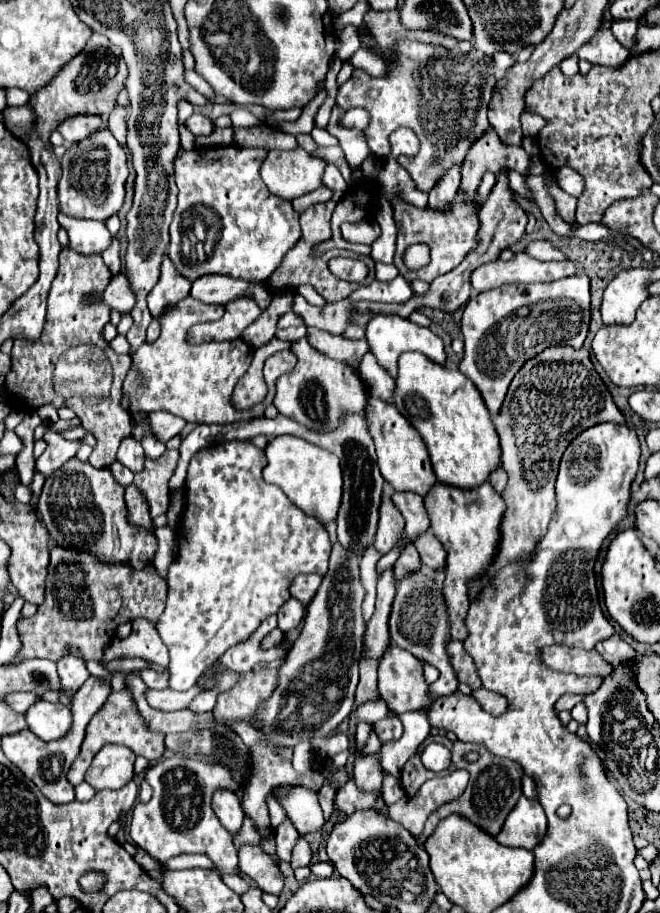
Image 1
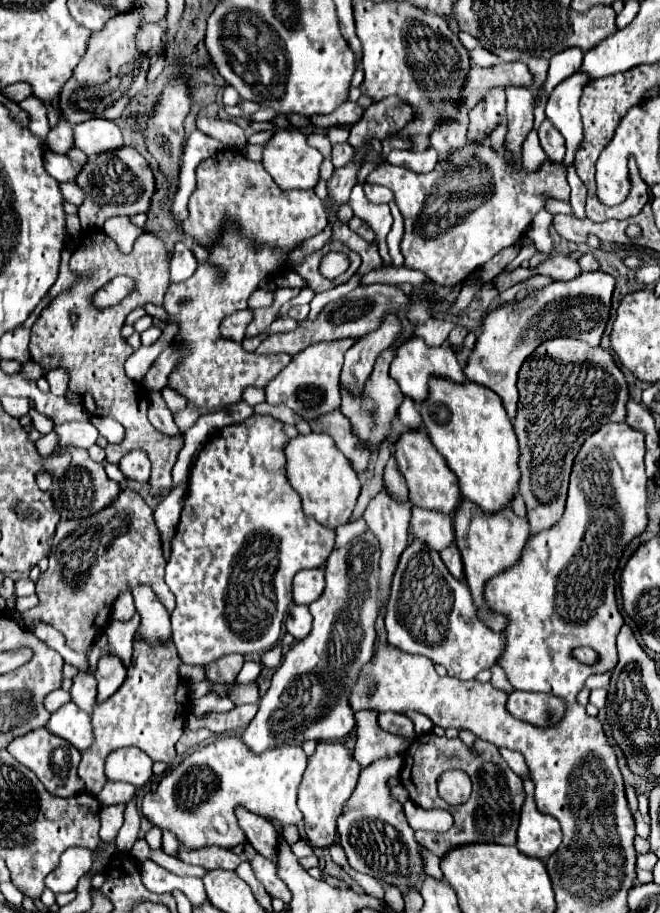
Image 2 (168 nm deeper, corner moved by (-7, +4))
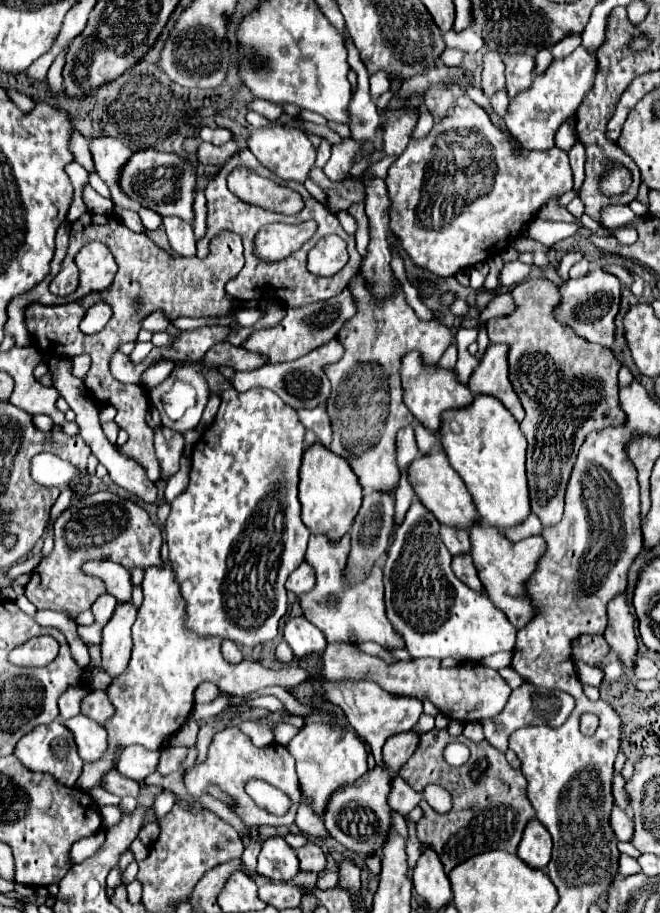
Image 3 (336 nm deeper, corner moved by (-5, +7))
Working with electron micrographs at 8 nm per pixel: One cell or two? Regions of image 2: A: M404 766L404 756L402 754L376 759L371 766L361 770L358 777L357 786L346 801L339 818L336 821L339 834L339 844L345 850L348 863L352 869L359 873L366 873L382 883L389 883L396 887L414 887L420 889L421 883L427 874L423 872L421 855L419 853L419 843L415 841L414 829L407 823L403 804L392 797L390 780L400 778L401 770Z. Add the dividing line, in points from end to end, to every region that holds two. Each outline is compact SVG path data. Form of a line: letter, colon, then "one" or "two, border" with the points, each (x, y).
A: one

